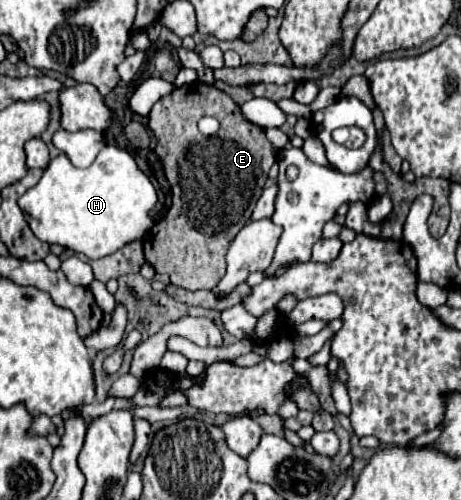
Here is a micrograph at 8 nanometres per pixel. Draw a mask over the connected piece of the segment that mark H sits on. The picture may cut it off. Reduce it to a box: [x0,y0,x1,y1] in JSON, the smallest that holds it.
[18,146,158,260]

